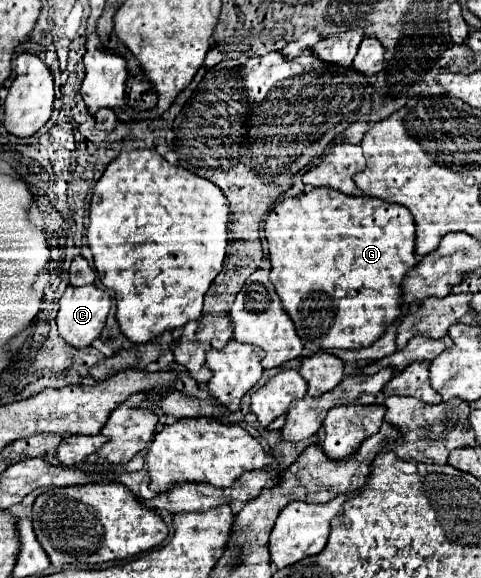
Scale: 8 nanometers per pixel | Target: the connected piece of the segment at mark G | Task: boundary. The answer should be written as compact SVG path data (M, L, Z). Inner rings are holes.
M318 187L312 189L300 197L292 197L292 199L284 199L282 203L278 203L270 215L264 221L264 231L266 231L266 241L268 241L268 251L270 251L270 261L272 261L272 269L270 269L270 281L282 301L282 307L286 309L286 313L290 315L290 319L296 325L298 335L304 341L312 341L314 345L318 345L320 349L362 349L362 347L370 347L376 339L380 339L384 335L384 331L392 325L392 321L396 321L402 313L402 305L404 305L404 297L402 297L402 281L408 275L410 269L414 269L418 265L418 255L414 251L414 219L412 213L396 203L388 203L382 199L374 199L374 197L350 197L350 195L342 195L336 189L328 189L328 187Z

